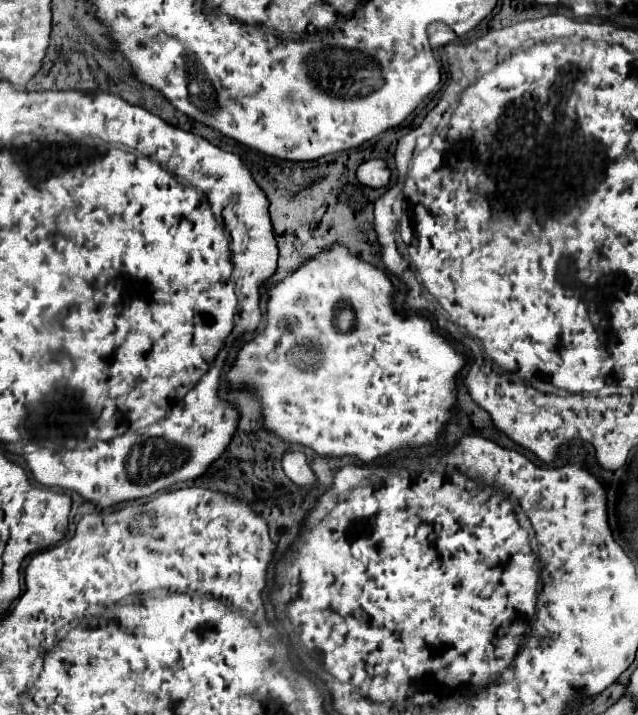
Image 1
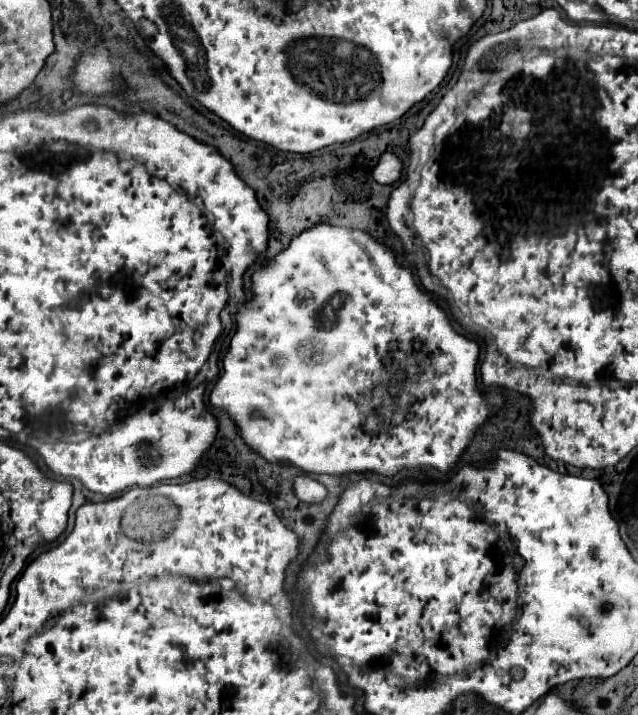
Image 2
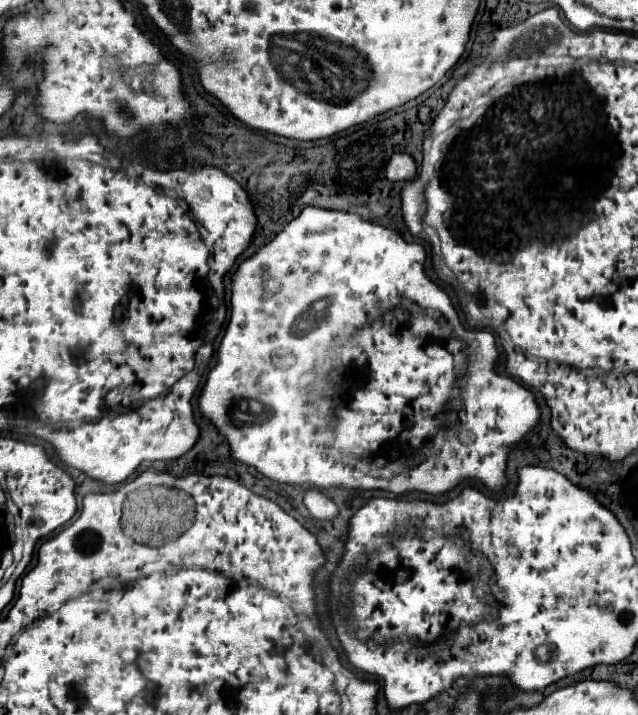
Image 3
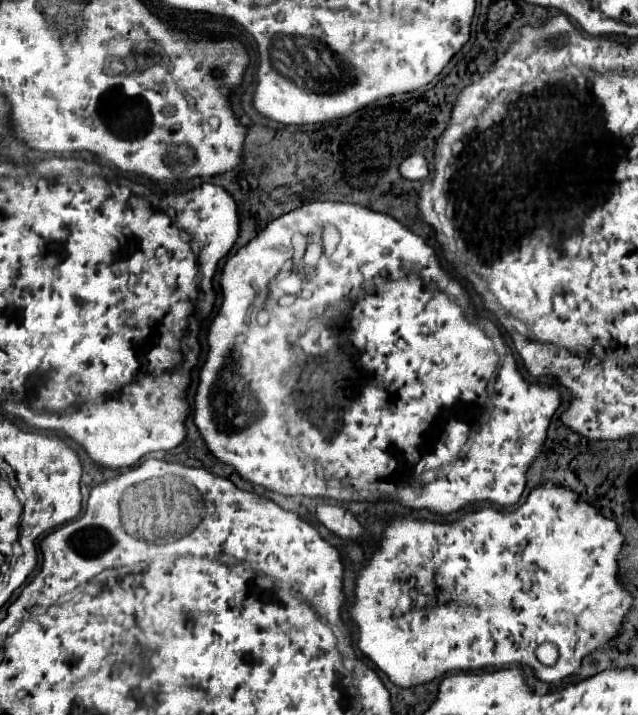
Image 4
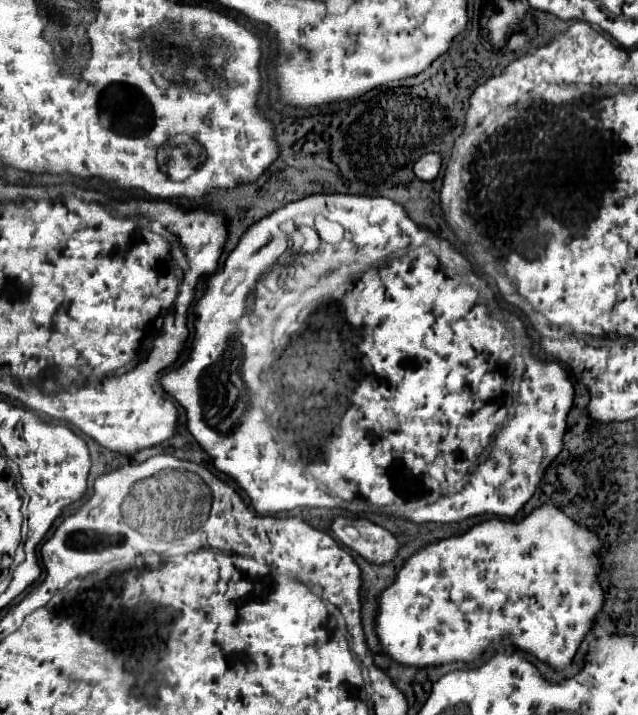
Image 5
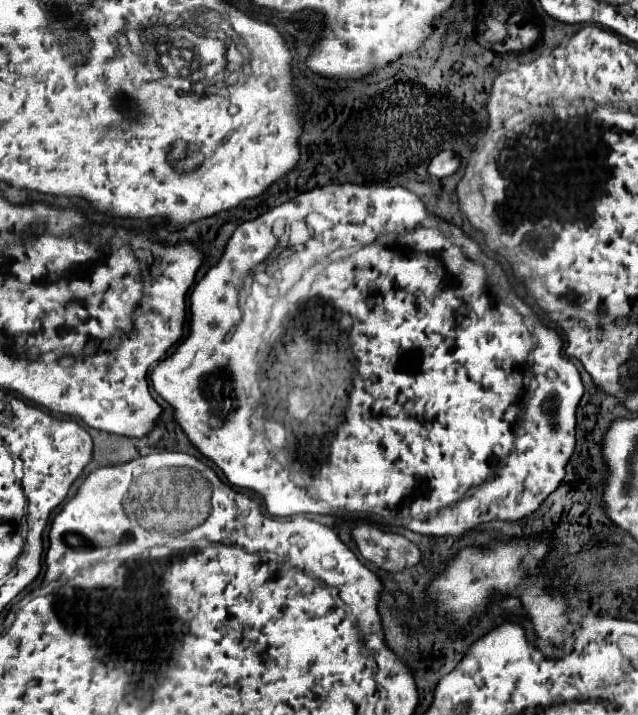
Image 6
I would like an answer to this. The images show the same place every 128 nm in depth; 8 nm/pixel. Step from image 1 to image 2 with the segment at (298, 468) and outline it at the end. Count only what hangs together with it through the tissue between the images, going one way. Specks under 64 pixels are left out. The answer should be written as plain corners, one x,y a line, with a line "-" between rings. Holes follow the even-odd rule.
300,474
294,478
294,490
296,490
298,498
304,502
322,502
326,496
324,484
320,484
318,480
314,480
308,474

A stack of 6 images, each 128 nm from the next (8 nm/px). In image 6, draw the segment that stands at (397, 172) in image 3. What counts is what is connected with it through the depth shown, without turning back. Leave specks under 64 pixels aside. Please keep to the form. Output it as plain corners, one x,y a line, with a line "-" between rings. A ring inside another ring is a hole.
442,150
438,152
430,164
428,164
428,174
436,176
436,178
444,178
444,176
452,176
460,166
458,156
452,150

